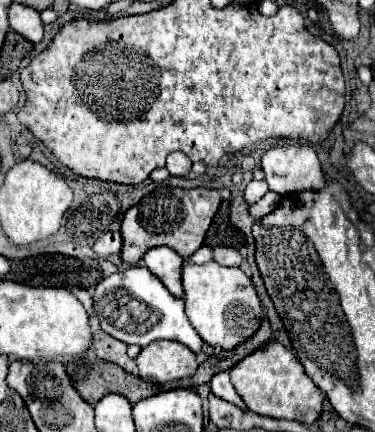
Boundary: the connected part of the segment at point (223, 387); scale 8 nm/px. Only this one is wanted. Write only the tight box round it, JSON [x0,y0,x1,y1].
[210,371,246,409]

